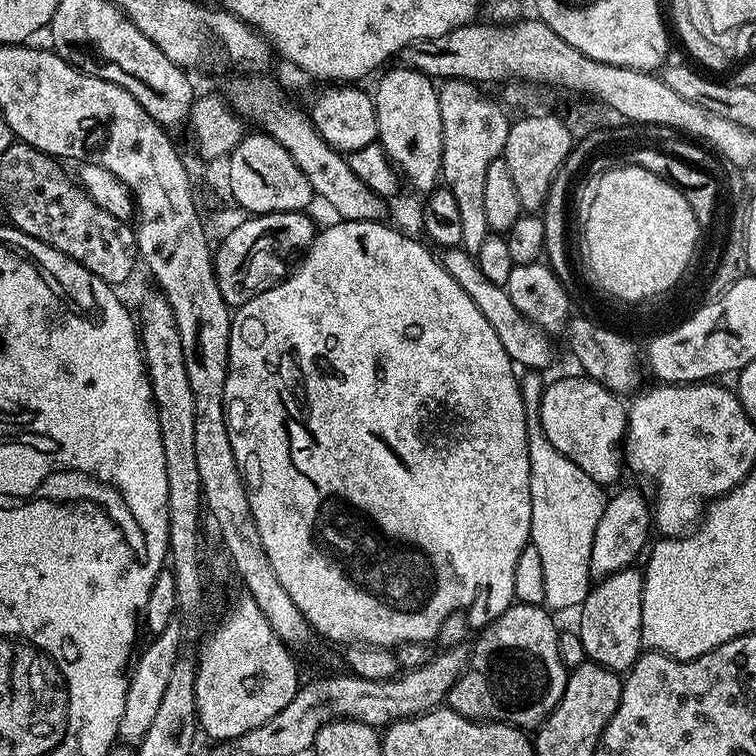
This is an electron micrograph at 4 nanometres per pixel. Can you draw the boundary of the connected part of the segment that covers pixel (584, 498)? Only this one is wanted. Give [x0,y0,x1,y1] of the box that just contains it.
[519,370,606,609]

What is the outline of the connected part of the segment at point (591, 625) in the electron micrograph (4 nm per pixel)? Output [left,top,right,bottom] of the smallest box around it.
[578,567,643,674]

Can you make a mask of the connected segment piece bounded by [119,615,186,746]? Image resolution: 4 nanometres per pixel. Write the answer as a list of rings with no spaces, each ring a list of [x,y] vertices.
[[[179,615],[172,616],[170,622],[166,626],[166,630],[155,633],[151,637],[152,644],[148,644],[135,657],[134,663],[130,668],[128,678],[128,689],[126,690],[126,706],[122,710],[122,718],[120,719],[119,739],[125,745],[136,746],[140,740],[150,729],[150,724],[154,719],[154,714],[161,705],[162,694],[169,685],[170,674],[173,673],[174,664],[180,656],[184,640],[185,621]]]

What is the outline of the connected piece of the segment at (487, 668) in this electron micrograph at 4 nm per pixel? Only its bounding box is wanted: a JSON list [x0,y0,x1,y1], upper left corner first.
[446,603,569,729]

